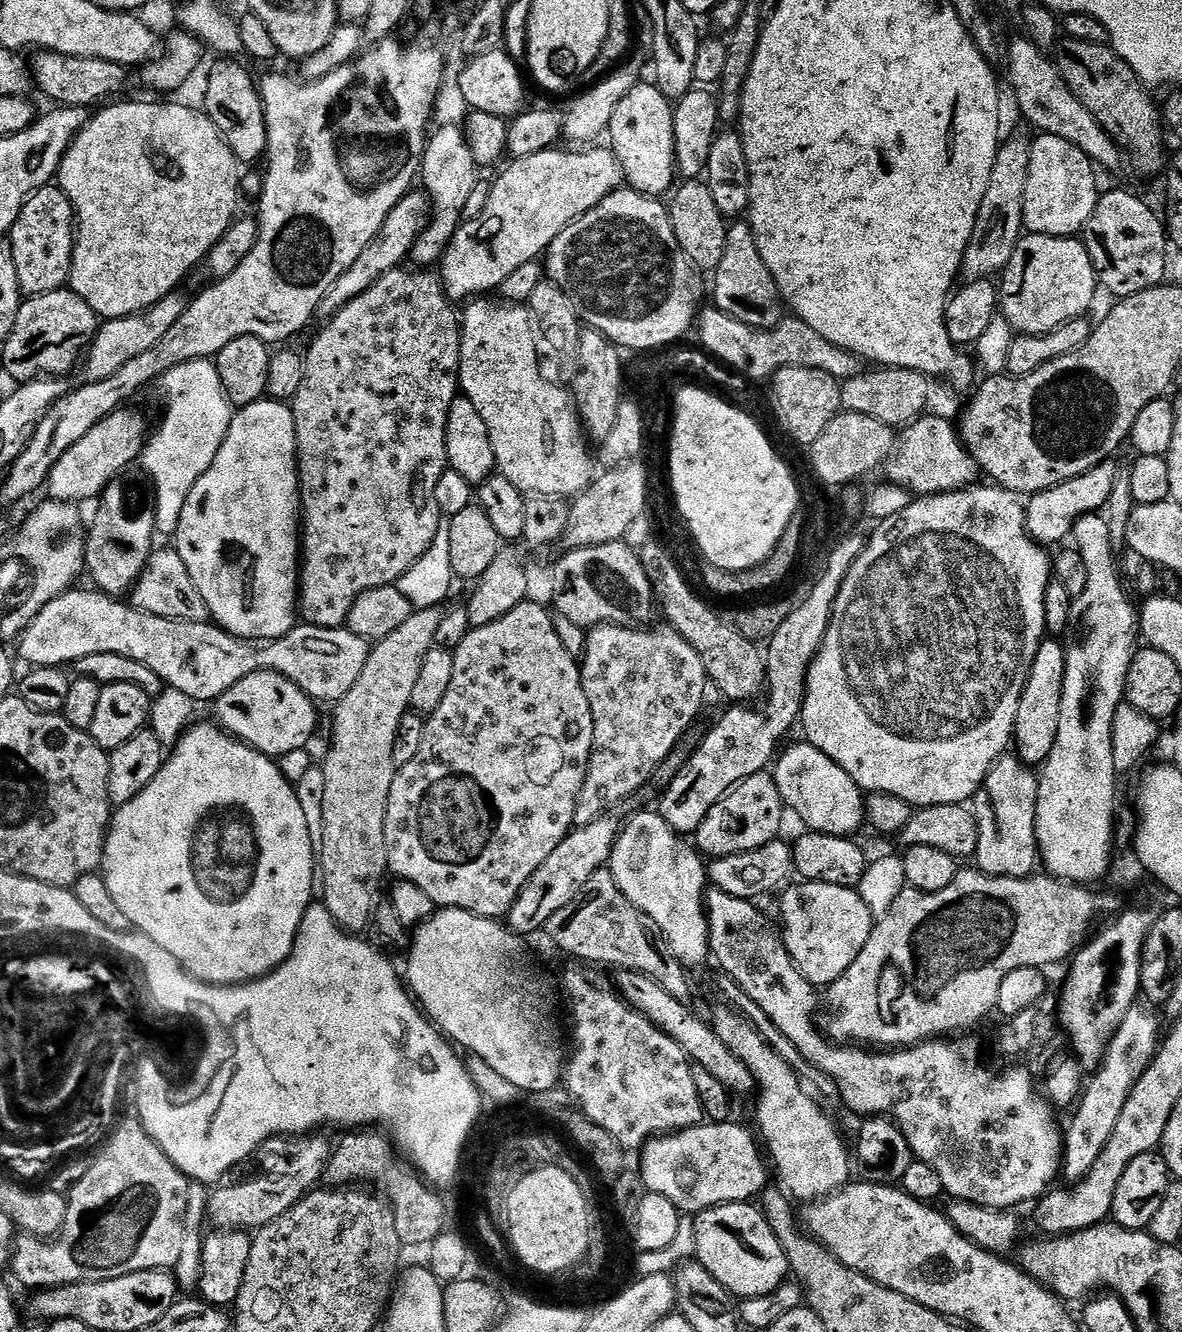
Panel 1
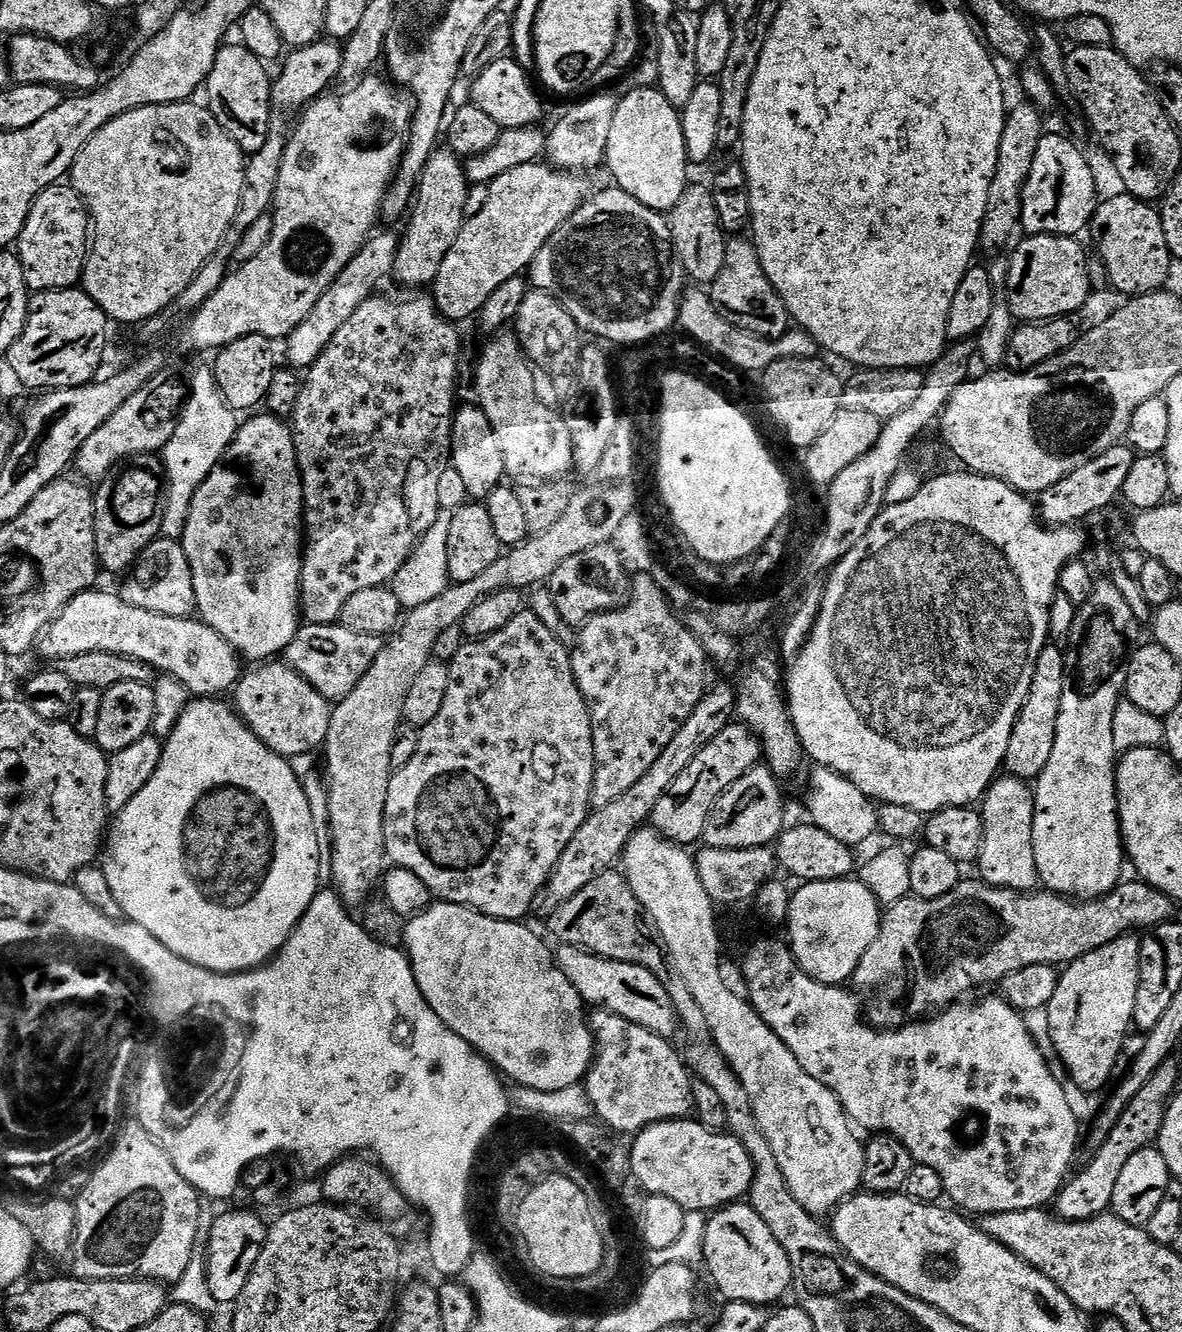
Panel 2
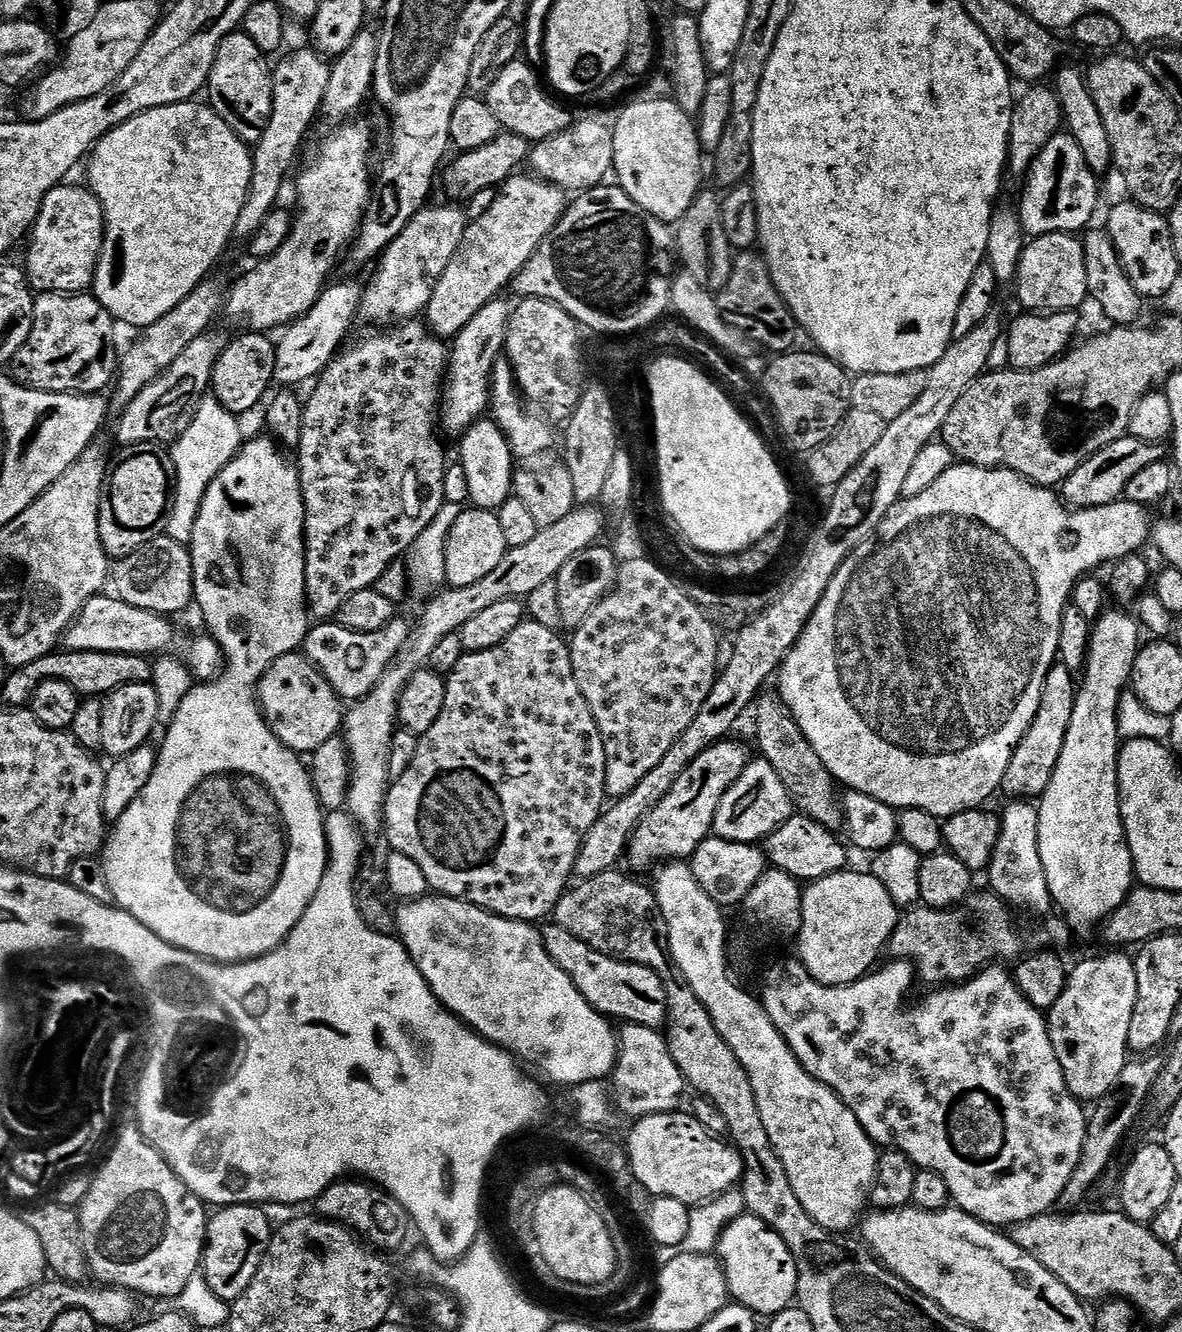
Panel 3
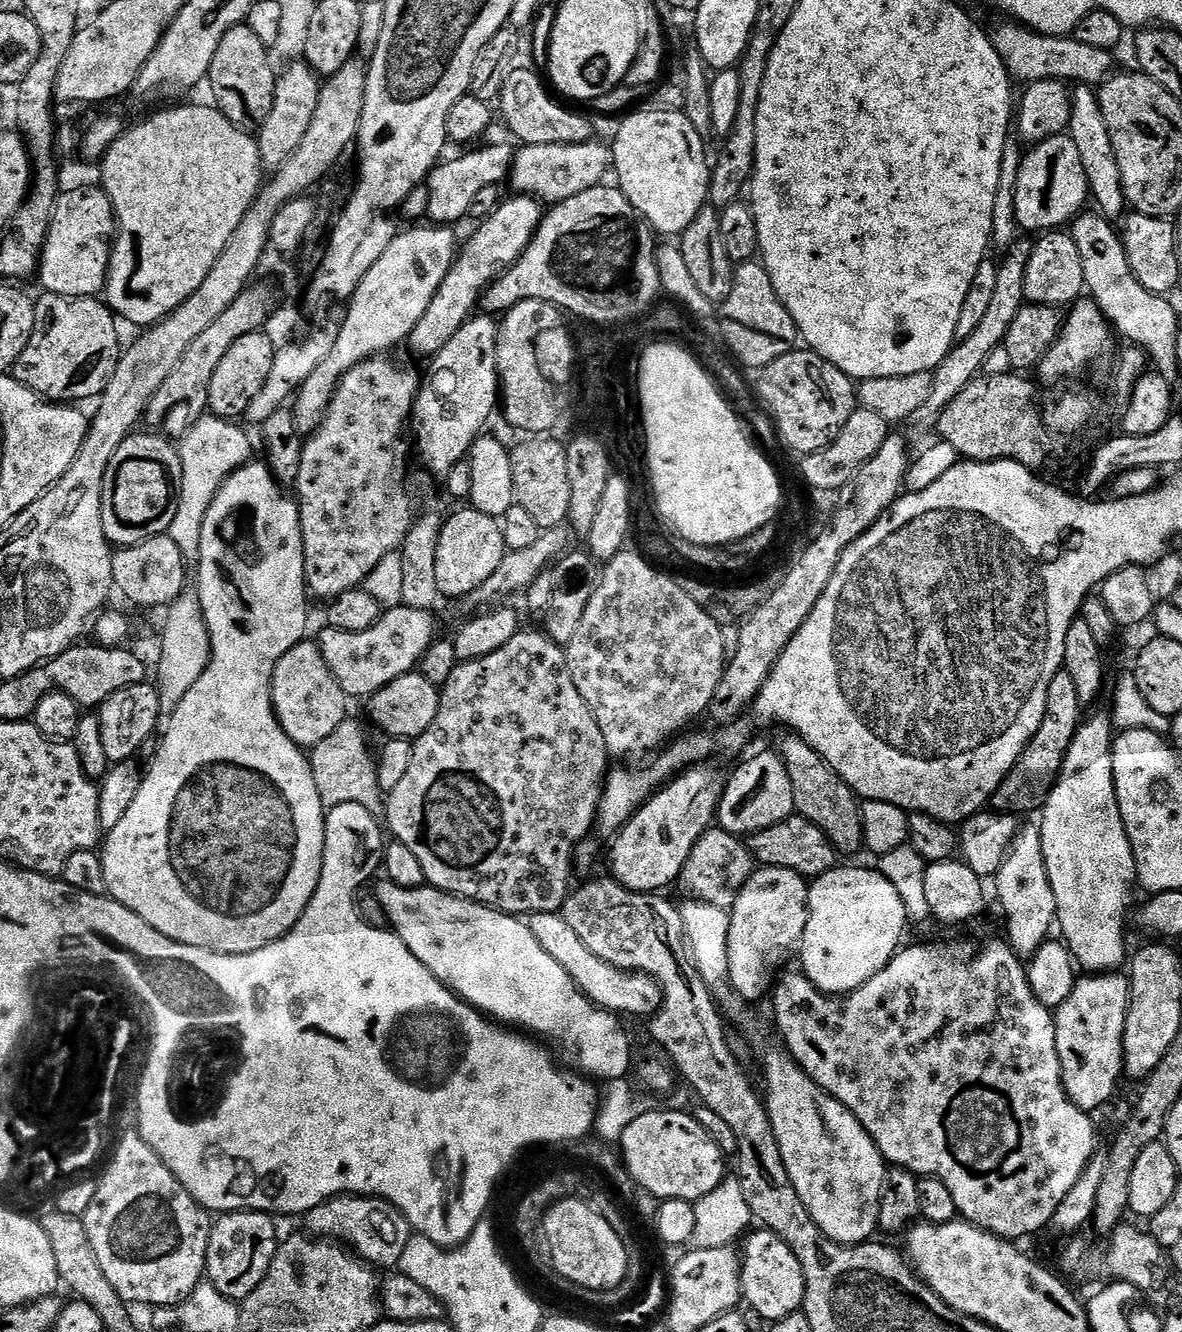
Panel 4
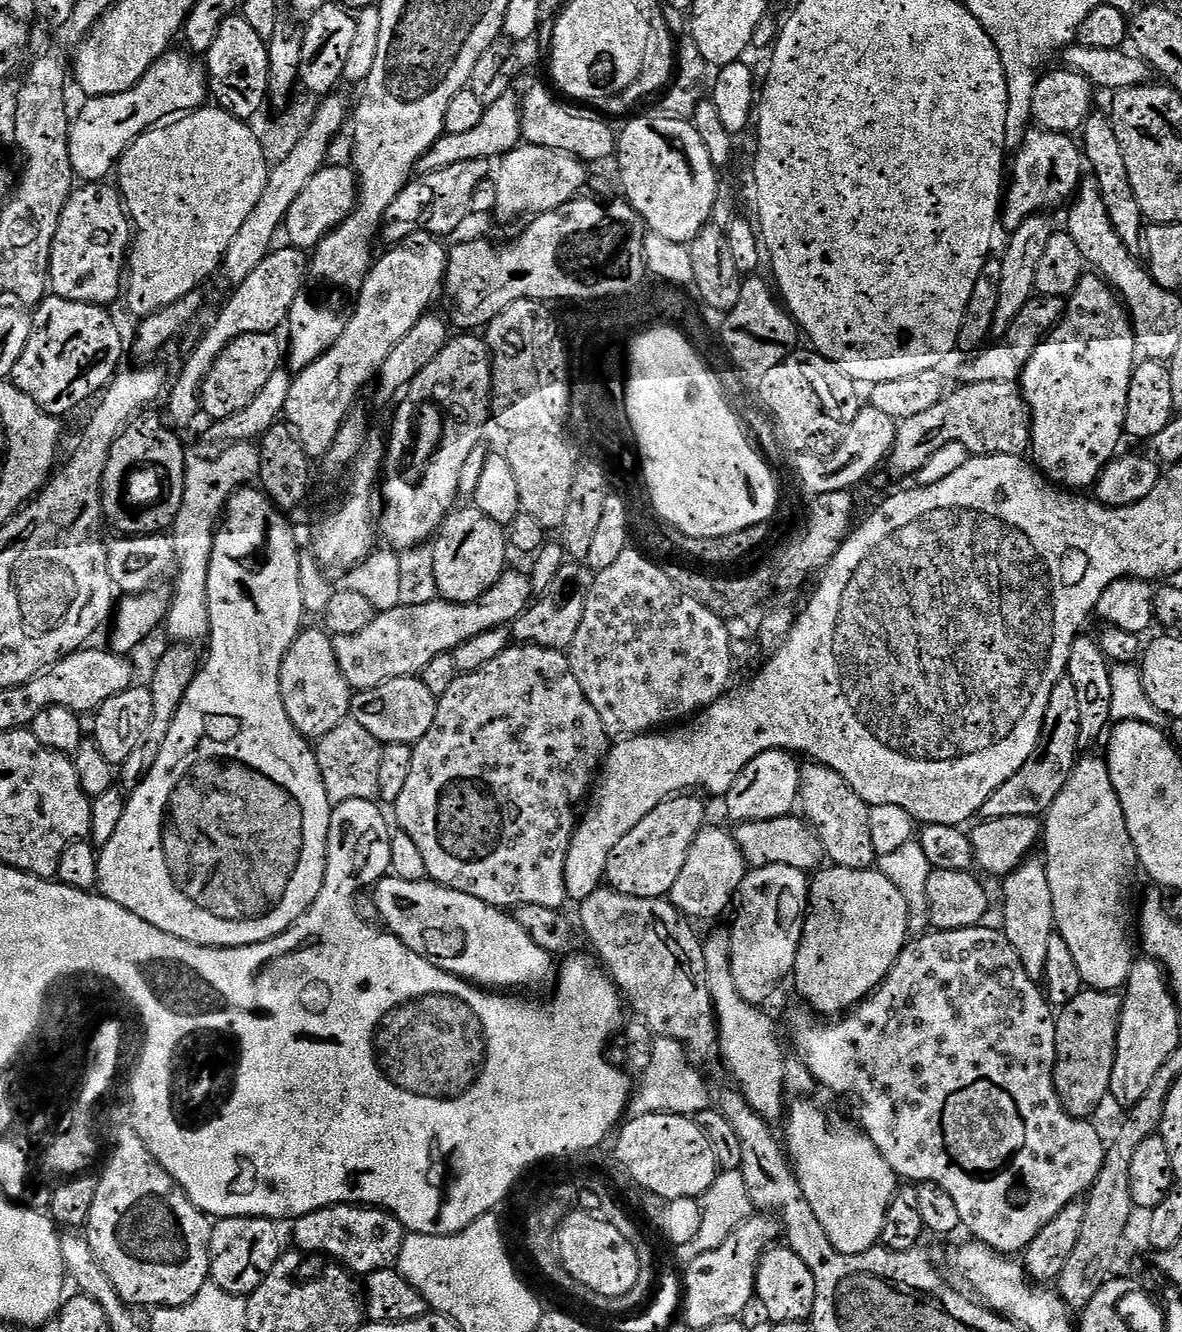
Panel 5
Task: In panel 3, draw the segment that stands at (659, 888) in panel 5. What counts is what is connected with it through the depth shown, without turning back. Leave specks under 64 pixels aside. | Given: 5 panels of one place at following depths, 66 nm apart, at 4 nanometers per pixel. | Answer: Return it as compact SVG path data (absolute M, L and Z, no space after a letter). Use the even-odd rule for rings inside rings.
M736 738L719 740L715 746L698 754L698 758L694 758L694 762L690 762L686 770L682 770L678 782L670 786L670 794L666 794L666 798L662 798L662 802L658 802L658 806L654 806L654 810L650 810L650 814L646 814L646 818L642 818L642 822L636 827L636 833L628 842L627 863L632 863L636 868L651 869L661 862L687 861L694 854L694 850L698 850L700 843L712 835L714 814L718 814L718 806L726 790L730 790L730 786L738 782L742 770L746 770L749 759L750 753L736 741Z

